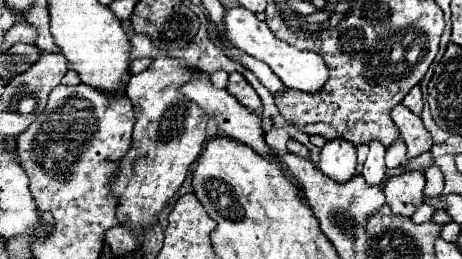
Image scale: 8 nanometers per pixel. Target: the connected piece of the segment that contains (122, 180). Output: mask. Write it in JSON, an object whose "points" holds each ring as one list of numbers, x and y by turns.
{"points":[[159,57,143,73,131,75,125,93,135,107,135,129,129,151,119,159,115,175,111,175,109,193,117,197,117,219,131,233,147,233,159,221,159,213,175,197,183,185,191,163,203,149,207,139,209,115,189,101,179,87,187,79,189,67,177,59]]}

